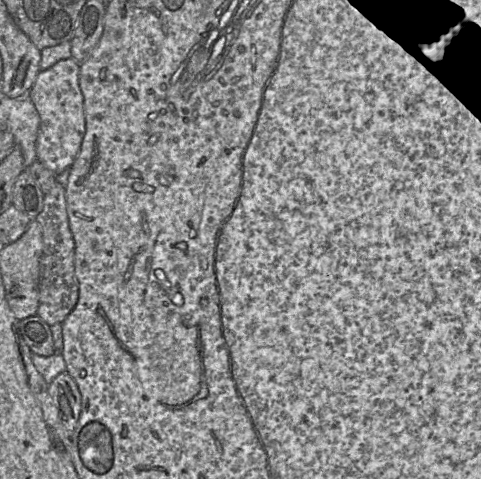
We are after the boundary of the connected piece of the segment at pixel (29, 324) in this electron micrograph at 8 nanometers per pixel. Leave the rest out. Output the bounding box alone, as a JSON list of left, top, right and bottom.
[19,314,56,357]

